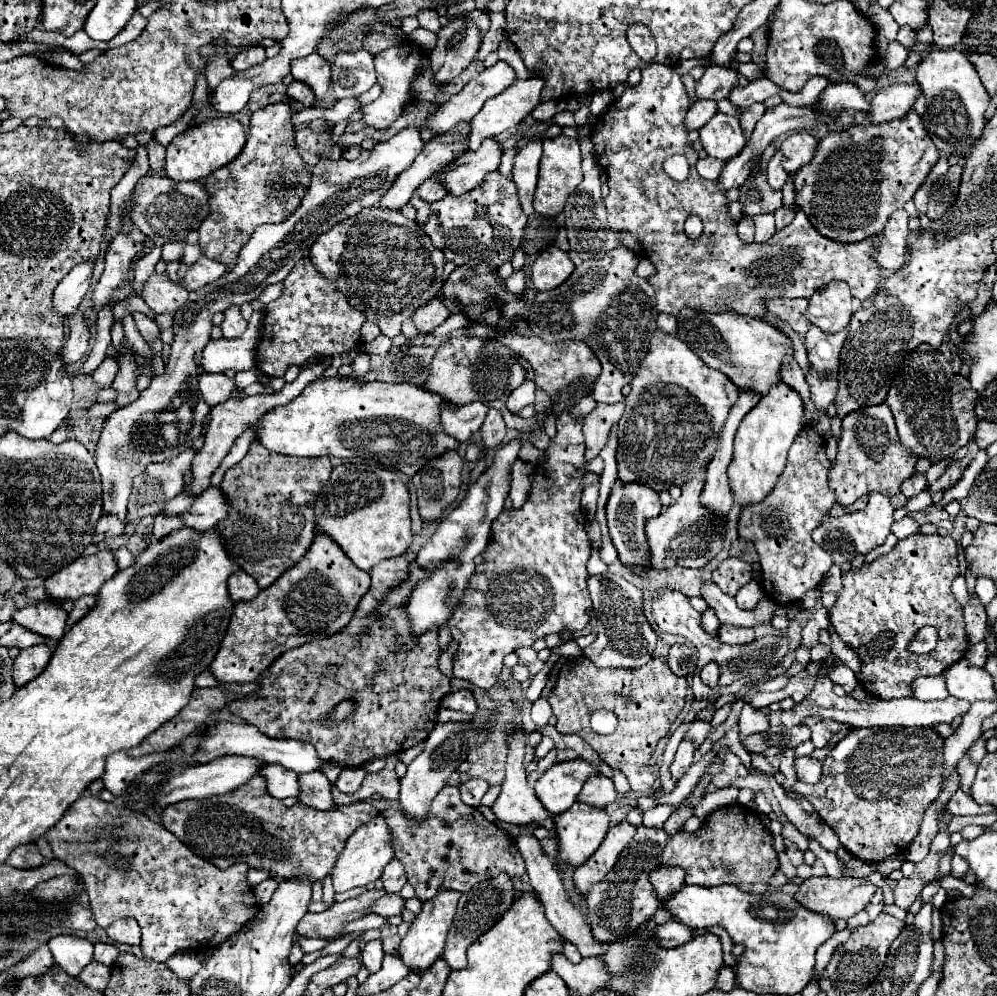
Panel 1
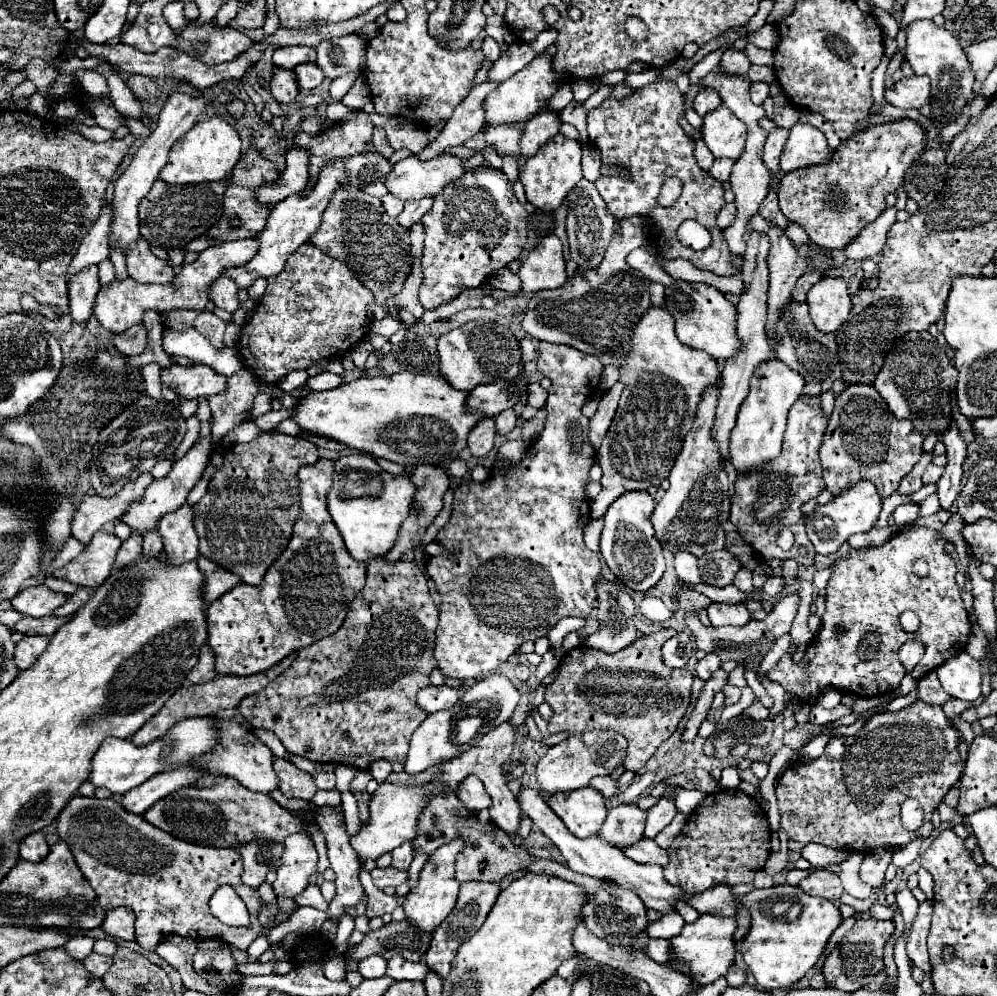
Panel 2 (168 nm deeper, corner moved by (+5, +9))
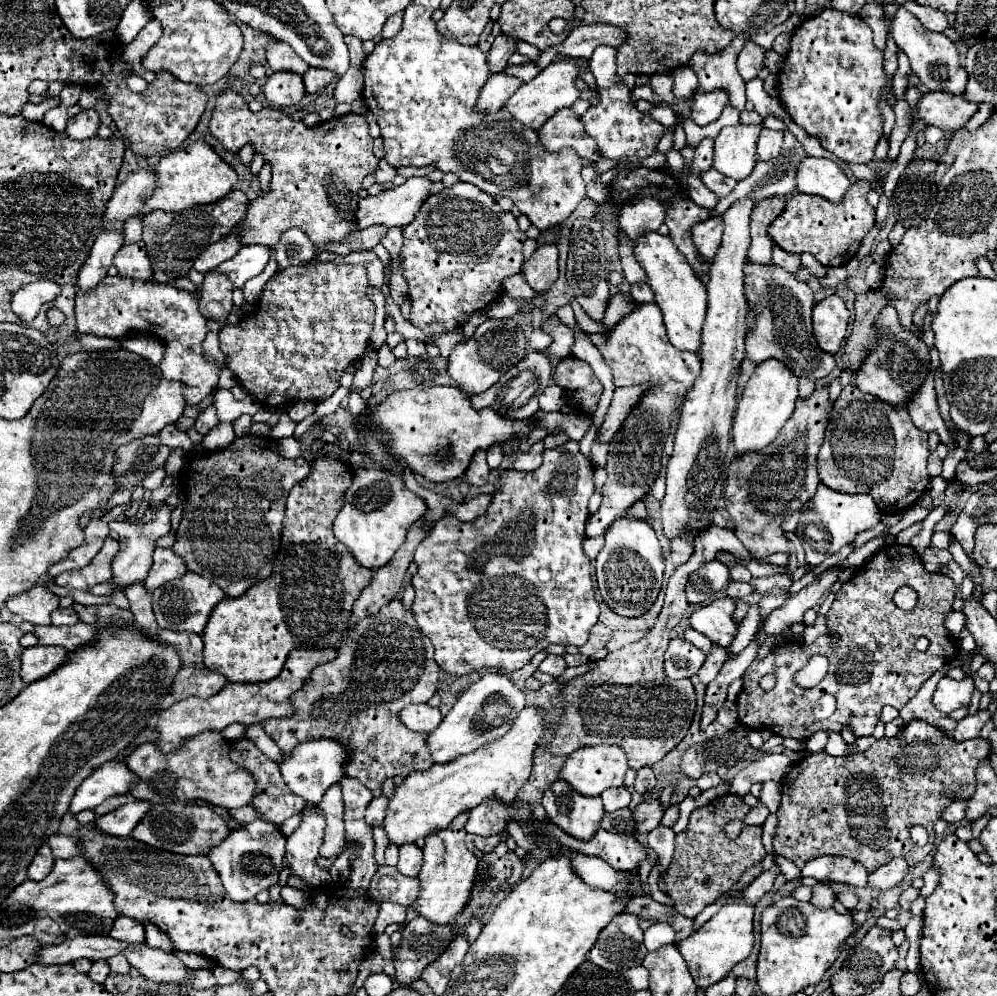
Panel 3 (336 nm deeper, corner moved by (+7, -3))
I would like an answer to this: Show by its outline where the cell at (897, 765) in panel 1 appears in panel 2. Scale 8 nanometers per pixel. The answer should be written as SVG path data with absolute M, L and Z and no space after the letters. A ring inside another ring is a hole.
M919 700L899 712L885 712L869 718L853 736L833 736L819 758L813 762L797 760L777 782L780 828L788 834L789 850L801 852L809 842L819 842L831 848L869 852L875 848L901 848L919 836L929 838L933 832L933 812L965 768L959 754L961 740L961 732L949 724L941 706L923 704ZM905 798L917 798L925 810L925 824L917 832L909 832L901 826L899 806Z

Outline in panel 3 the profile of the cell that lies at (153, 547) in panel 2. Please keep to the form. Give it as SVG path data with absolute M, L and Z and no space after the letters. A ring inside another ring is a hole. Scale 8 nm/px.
M135 582L125 588L125 596L131 602L131 612L135 614L135 624L145 630L147 634L157 634L157 622L153 616L153 600L151 592L147 590L145 582Z

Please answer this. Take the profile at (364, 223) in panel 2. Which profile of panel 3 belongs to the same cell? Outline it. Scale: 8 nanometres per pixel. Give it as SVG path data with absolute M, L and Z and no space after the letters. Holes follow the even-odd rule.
M225 90L217 98L217 106L213 110L209 130L231 152L239 152L243 144L251 144L255 152L263 154L265 162L269 162L273 168L271 192L267 196L261 196L249 202L249 214L245 218L245 224L249 228L239 228L239 238L237 238L241 244L273 246L279 242L279 238L287 229L295 227L301 228L309 236L315 248L323 250L329 244L343 242L349 234L355 234L359 230L357 216L355 216L359 208L357 192L361 188L363 178L375 172L379 162L373 154L373 138L367 130L365 116L345 114L309 128L303 122L291 120L283 110L263 108L259 112L251 112L239 94L235 94L233 90Z

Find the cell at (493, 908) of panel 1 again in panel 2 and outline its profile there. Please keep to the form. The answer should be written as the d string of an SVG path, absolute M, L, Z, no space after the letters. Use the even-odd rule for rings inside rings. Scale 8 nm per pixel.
M465 882L465 884L461 884L461 894L459 894L459 900L457 900L453 912L433 932L431 946L425 954L425 964L429 966L431 972L435 972L439 978L447 978L447 974L451 970L451 962L453 962L459 946L463 942L467 942L483 926L483 922L485 922L489 910L493 908L499 892L501 892L501 886L497 882Z

